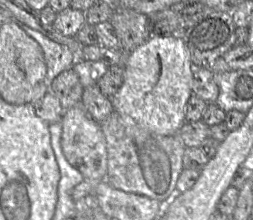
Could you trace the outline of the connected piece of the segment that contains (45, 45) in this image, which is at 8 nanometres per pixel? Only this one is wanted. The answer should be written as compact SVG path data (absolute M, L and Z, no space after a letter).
M24 23L18 24L23 31L25 31L40 45L43 51L45 64L47 67L45 83L50 89L50 85L56 76L73 67L77 60L76 55L74 55L67 46L51 40Z

